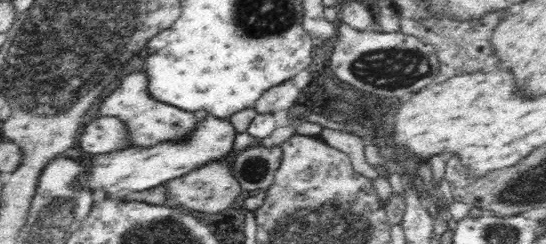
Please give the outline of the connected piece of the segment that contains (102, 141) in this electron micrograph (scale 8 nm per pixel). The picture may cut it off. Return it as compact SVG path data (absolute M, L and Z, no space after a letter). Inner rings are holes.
M99 116L82 130L78 146L93 155L123 150L130 146L126 124L116 116Z

